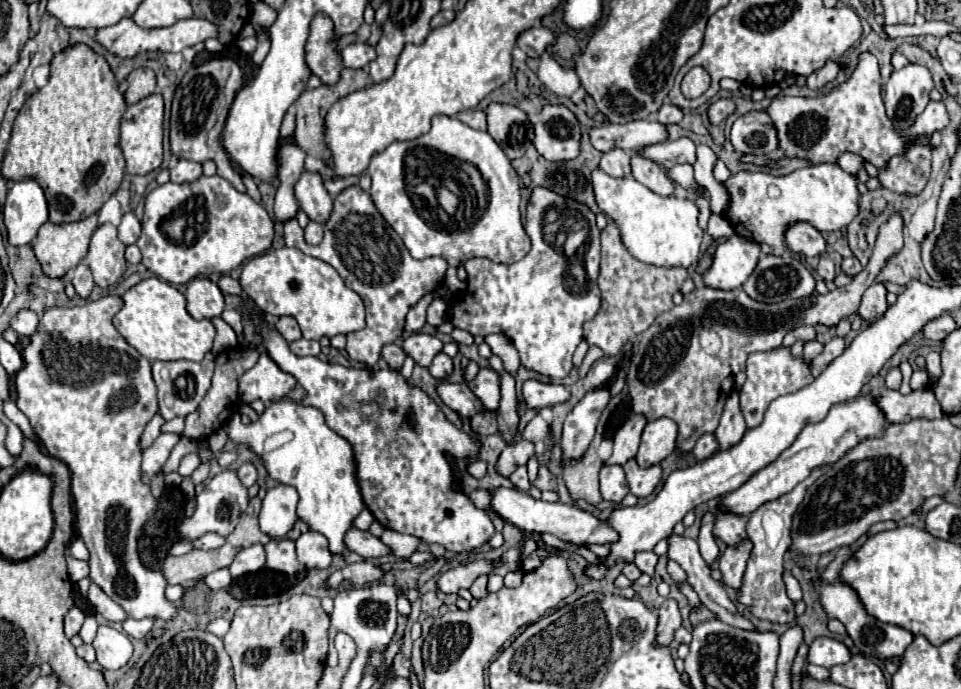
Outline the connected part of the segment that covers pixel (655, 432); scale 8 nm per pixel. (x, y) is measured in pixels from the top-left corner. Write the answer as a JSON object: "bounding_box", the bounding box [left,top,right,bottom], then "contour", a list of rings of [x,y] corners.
{"bounding_box":[636,418,676,468],"contour":[[[658,418],[646,424],[642,432],[640,450],[636,454],[636,462],[640,468],[648,468],[654,464],[660,464],[664,458],[668,458],[674,452],[676,442],[676,424],[670,418]]]}

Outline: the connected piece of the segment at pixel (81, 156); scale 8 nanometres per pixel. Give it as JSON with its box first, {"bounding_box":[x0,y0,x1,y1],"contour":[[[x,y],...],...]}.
{"bounding_box":[2,44,126,224],"contour":[[[76,44],[62,50],[50,62],[50,80],[32,94],[16,116],[8,150],[2,160],[2,176],[8,180],[36,178],[48,200],[52,224],[80,222],[96,214],[102,204],[118,190],[124,176],[124,156],[118,146],[120,118],[126,110],[124,96],[118,92],[108,62],[94,54],[88,46]]]}

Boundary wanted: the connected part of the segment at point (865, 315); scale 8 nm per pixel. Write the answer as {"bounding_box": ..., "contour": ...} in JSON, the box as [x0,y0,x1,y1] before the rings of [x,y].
{"bounding_box":[858,284,888,322],"contour":[[[872,284],[862,296],[862,306],[858,310],[858,316],[866,322],[874,322],[876,318],[880,318],[880,314],[884,314],[884,310],[888,310],[886,288],[884,284]]]}

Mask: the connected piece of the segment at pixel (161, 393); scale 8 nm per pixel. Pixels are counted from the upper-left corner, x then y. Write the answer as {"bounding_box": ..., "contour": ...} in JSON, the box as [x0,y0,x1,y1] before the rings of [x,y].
{"bounding_box":[152,354,214,420],"contour":[[[206,354],[202,362],[176,360],[176,362],[152,362],[152,376],[158,386],[158,404],[160,416],[164,420],[172,420],[176,416],[186,416],[194,412],[210,388],[210,380],[214,374],[214,356]]]}

